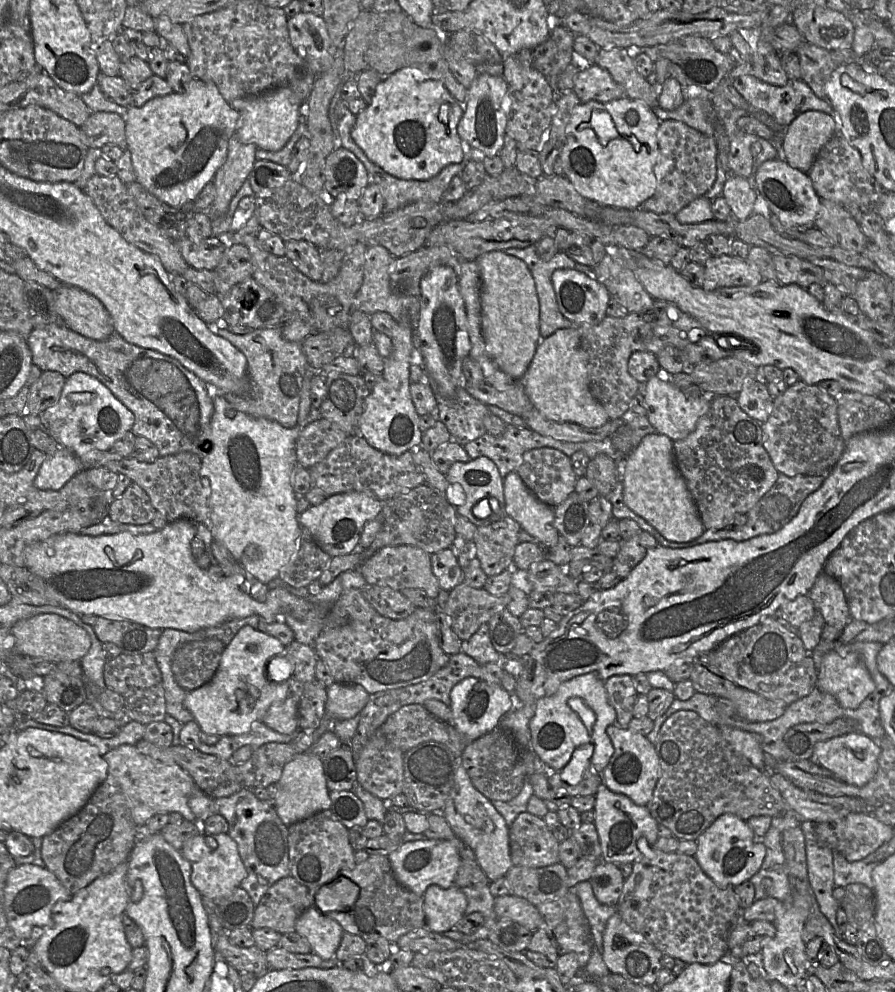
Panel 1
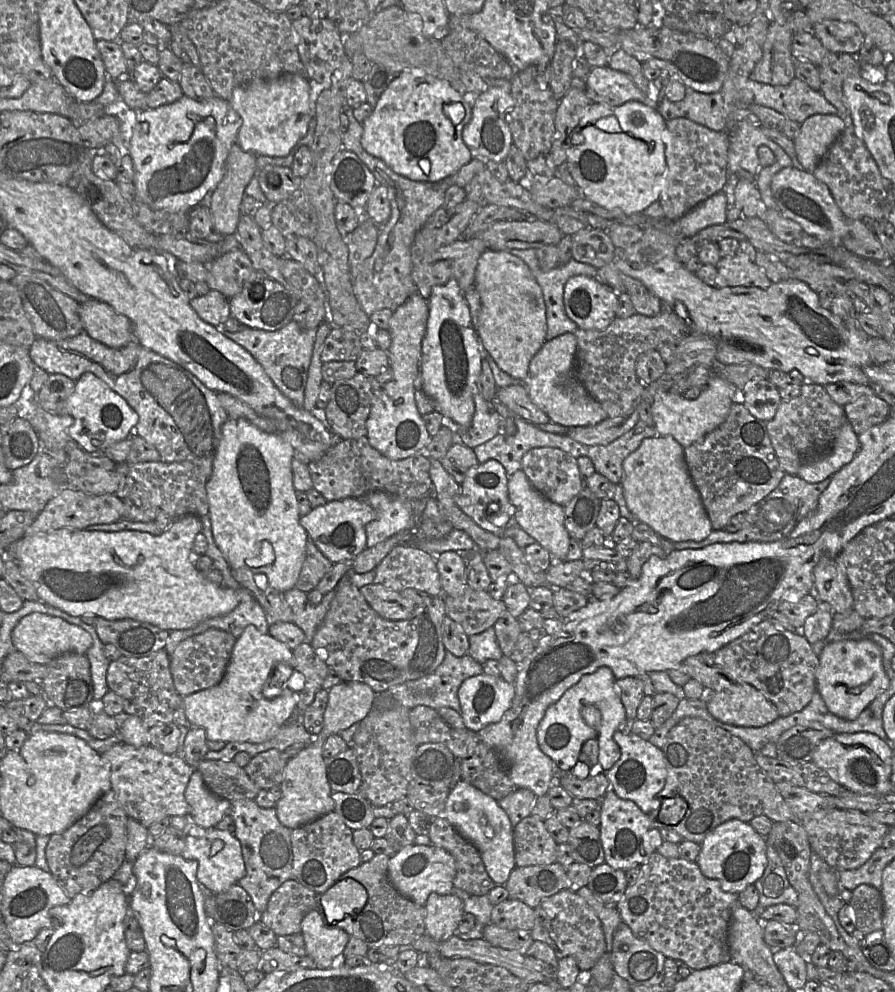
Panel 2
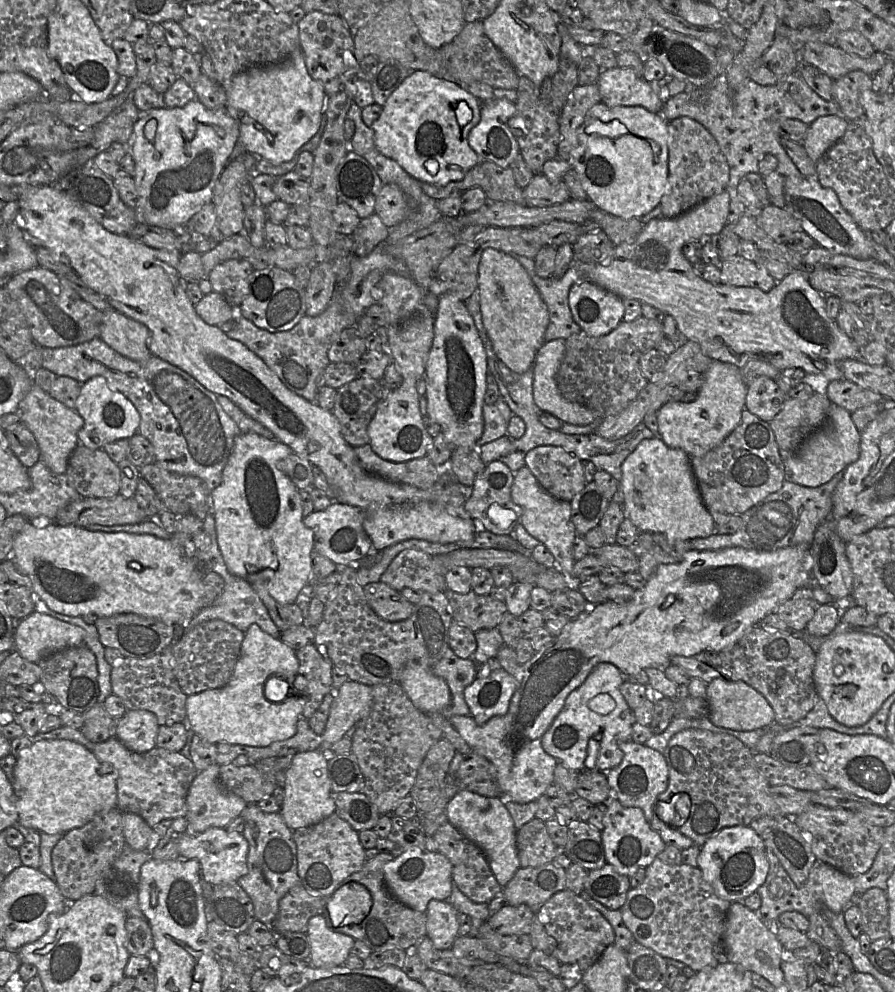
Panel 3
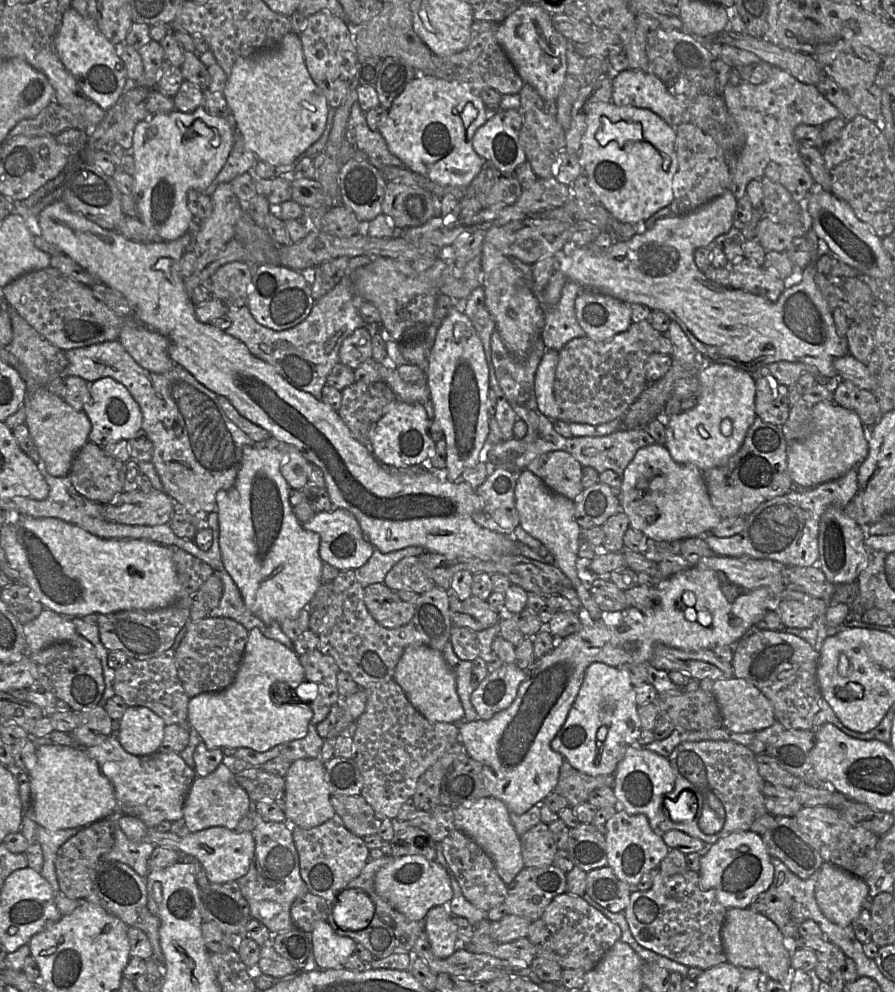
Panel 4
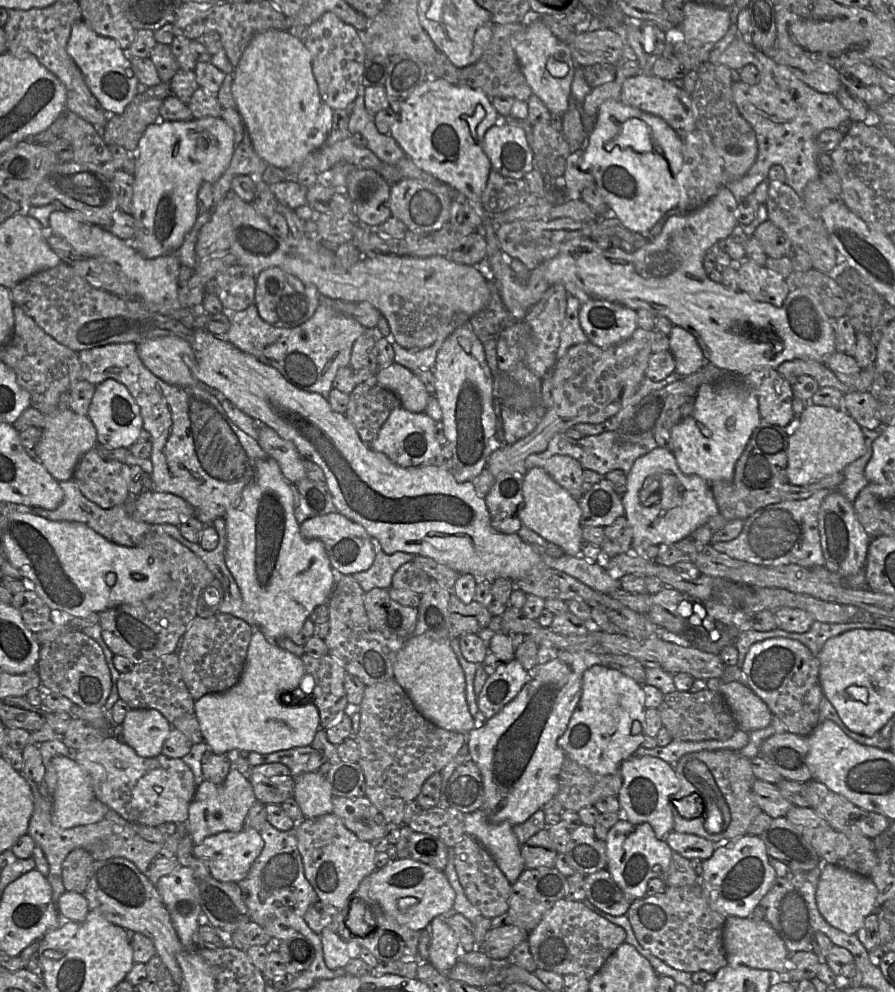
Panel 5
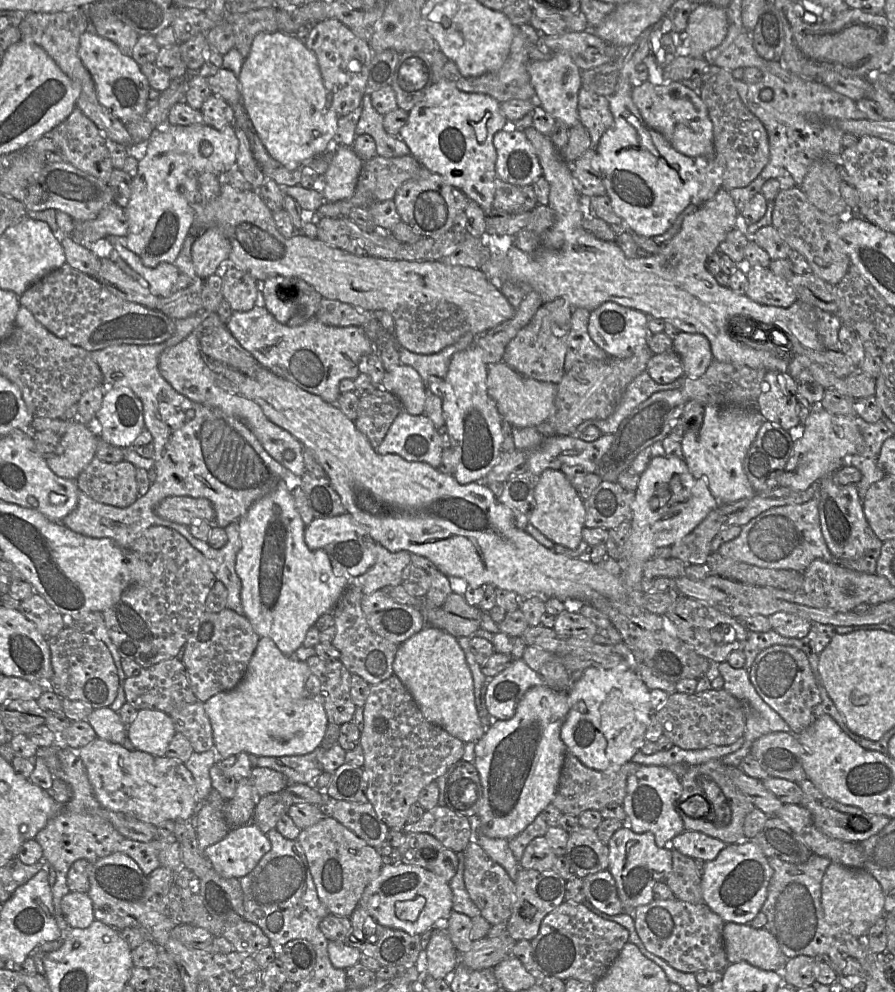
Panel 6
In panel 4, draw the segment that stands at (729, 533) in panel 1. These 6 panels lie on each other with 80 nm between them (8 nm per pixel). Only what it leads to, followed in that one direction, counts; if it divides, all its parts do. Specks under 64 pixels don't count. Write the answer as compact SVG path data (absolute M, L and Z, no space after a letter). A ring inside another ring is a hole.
M857 467L843 476L807 490L792 489L784 495L767 500L745 517L741 532L720 538L704 535L715 555L769 559L785 566L815 566L819 560L818 533L820 518L830 506L844 508L858 489Z

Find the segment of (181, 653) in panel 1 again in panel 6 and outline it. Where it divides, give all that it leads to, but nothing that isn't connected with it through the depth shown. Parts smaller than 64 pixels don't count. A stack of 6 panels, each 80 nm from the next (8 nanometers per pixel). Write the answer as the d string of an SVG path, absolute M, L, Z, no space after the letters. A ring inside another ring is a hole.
M229 608L202 614L192 628L181 658L197 701L204 703L215 694L233 689L241 681L259 638L248 618Z

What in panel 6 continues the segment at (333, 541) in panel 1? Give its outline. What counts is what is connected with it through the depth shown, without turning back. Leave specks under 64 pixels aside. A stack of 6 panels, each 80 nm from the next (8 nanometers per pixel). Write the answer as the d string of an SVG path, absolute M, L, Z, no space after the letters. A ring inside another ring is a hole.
M349 513L329 518L314 518L305 527L304 540L311 550L324 549L330 558L332 566L348 577L364 574L376 561L373 538L367 529Z

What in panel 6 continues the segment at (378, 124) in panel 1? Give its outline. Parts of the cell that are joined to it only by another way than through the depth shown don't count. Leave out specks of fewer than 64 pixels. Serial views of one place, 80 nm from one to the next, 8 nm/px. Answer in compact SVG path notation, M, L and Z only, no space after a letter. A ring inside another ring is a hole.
M443 79L443 80L440 80L436 83L434 83L428 90L427 92L425 93L424 97L408 112L408 119L407 119L407 122L406 124L400 129L399 131L399 134L398 134L398 137L400 139L402 139L406 145L408 146L409 150L410 150L410 154L412 156L414 156L419 162L420 164L427 168L428 170L430 170L431 172L433 173L436 173L440 176L442 176L450 185L452 185L453 187L461 190L471 201L475 202L476 204L478 204L482 210L484 211L485 215L486 215L486 227L487 227L487 218L489 217L489 215L487 215L488 213L490 213L492 210L493 210L493 200L494 200L494 195L495 195L495 180L496 178L498 177L497 176L497 172L496 172L496 159L497 159L497 153L496 153L496 149L494 147L494 144L493 144L493 137L494 135L498 132L498 131L501 131L501 130L504 130L506 126L508 126L510 124L510 122L508 121L508 119L504 116L504 114L502 113L501 111L501 108L500 108L500 102L497 101L496 99L492 98L491 96L487 95L487 94L482 94L482 93L468 93L468 92L464 92L460 89L458 89L452 82L446 80L446 79Z

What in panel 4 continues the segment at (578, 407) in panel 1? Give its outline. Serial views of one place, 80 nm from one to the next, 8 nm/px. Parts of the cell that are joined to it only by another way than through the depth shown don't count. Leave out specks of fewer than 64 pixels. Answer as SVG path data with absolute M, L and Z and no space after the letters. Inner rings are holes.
M546 348L535 375L535 395L538 408L546 417L552 420L561 419L561 409L554 394L558 361L559 351Z

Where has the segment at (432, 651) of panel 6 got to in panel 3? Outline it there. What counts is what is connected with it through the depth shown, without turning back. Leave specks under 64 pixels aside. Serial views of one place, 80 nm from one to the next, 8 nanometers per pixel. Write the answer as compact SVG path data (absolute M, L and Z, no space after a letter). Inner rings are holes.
M420 663L407 664L401 672L399 683L414 706L425 714L441 713L451 704L446 681Z

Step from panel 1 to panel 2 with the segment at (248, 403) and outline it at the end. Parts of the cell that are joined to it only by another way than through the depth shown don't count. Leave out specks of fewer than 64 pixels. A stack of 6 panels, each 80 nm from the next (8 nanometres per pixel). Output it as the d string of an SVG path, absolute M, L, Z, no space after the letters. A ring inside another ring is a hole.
M290 321L275 331L244 327L242 330L234 333L220 332L247 350L263 367L277 389L295 406L303 407L308 370L317 329L302 329L297 322Z

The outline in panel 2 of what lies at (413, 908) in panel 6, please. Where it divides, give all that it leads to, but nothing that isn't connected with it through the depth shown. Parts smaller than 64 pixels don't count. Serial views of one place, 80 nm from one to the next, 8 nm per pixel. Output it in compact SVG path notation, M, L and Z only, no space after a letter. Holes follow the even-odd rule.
M410 845L390 858L388 877L396 890L414 903L424 906L431 893L452 893L456 874L455 860L445 849L435 845Z

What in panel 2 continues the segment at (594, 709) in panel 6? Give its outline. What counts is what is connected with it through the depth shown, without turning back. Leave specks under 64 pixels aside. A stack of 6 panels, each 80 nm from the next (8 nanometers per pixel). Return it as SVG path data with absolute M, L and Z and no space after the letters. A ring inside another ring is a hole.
M602 666L592 674L584 675L577 684L569 688L562 697L546 710L542 720L537 728L537 741L540 749L553 760L556 769L559 772L571 771L579 761L582 747L586 741L591 738L597 738L599 744L599 754L597 766L592 771L601 771L605 773L619 760L621 750L613 739L613 734L618 731L627 730L627 720L625 708L618 694L615 691L615 677L612 670L607 666ZM584 705L591 705L596 708L600 714L600 723L598 733L596 735L596 728L590 727L584 721L581 709Z

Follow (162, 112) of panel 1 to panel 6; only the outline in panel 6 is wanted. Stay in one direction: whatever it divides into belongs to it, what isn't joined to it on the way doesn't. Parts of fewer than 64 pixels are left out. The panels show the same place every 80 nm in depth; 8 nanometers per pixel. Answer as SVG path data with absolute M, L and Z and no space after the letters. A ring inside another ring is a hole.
M203 123L155 129L144 146L143 157L139 160L138 171L132 181L130 200L124 208L129 230L122 245L137 254L147 267L155 267L163 262L174 263L186 237L193 232L199 174L221 174L236 167L238 149L239 140L233 125L215 128Z

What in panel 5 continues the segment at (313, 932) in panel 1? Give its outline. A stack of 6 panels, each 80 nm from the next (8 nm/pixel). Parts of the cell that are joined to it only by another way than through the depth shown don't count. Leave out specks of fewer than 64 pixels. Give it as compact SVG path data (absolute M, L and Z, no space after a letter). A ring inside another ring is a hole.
M324 929L319 934L324 962L329 969L343 968L350 960L359 957L360 946L343 940L335 931Z

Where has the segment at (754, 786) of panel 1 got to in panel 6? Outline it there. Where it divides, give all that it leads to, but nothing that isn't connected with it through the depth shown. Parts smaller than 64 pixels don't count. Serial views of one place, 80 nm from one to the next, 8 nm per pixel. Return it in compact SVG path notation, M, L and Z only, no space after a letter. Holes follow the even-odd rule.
M713 759L700 765L689 766L686 773L681 777L683 792L677 801L677 812L681 816L685 831L696 831L704 833L722 842L734 844L741 842L744 838L744 821L746 816L755 808L753 803L742 794L732 781L727 777L727 768L719 759ZM690 796L703 796L709 805L709 813L705 818L694 819L687 816L680 808L680 802L687 800Z

